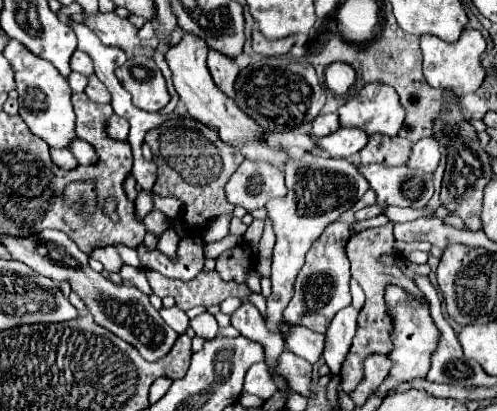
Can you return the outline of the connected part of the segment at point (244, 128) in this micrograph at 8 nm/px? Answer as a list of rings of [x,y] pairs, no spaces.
[[[184,33],[184,39],[178,45],[174,45],[174,47],[170,47],[166,51],[166,61],[168,61],[168,65],[172,69],[172,75],[174,75],[174,87],[176,87],[178,95],[180,95],[182,103],[186,105],[188,113],[194,119],[216,127],[218,133],[220,133],[220,139],[234,145],[234,147],[238,147],[238,149],[242,149],[248,159],[268,161],[268,163],[272,163],[276,167],[282,167],[284,161],[290,155],[280,151],[280,149],[266,147],[266,143],[262,141],[262,133],[264,133],[262,127],[258,127],[254,123],[254,119],[250,119],[244,111],[240,111],[230,97],[222,95],[222,91],[218,91],[216,83],[212,81],[212,77],[208,73],[206,55],[208,55],[206,43],[202,43],[202,39],[190,35],[190,33]]]

